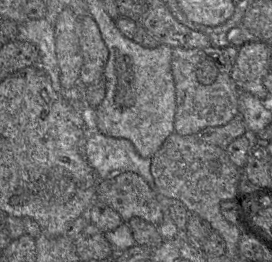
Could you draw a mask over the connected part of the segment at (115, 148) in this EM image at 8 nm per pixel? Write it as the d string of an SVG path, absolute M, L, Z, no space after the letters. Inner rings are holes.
M96 130L86 141L85 157L100 180L133 172L143 177L156 191L150 171L152 158L142 158L127 139L106 136Z

